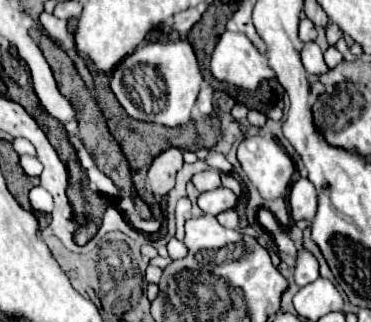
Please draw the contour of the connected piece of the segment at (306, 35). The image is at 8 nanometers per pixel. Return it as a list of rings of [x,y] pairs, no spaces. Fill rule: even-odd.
[[[308,18],[300,20],[300,40],[302,40],[302,42],[316,40],[316,28],[314,28],[312,20],[308,20]]]

